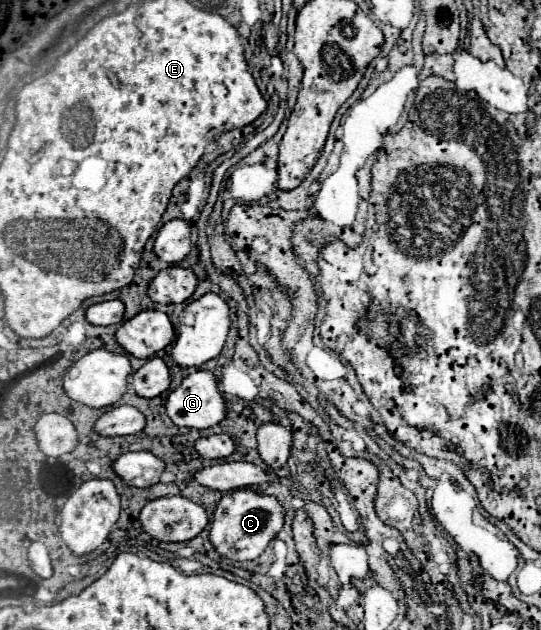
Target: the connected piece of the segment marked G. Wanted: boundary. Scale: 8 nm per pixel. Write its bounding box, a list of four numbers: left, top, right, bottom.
[166,370,226,430]

